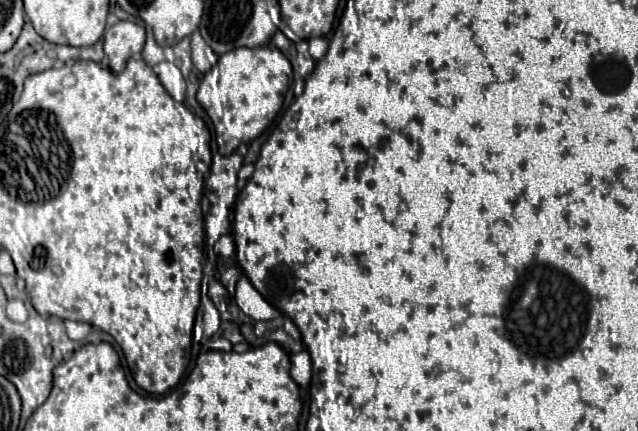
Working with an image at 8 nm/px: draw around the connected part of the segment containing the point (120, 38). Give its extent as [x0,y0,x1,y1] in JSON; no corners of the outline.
[104,22,144,72]

